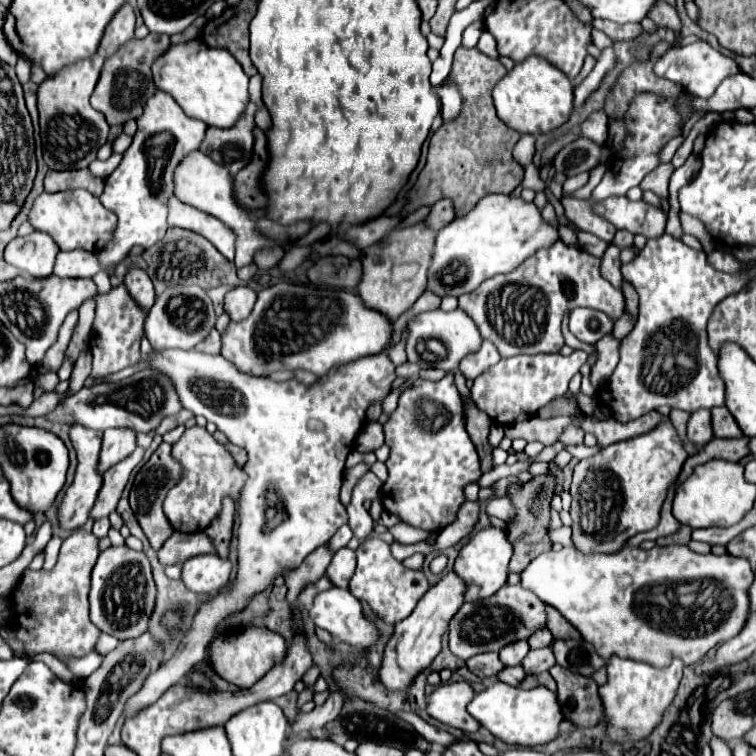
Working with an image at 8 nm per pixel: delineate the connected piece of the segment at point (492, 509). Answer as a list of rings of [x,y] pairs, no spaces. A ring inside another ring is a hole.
[[[503,496],[503,498],[491,498],[491,500],[487,502],[487,514],[489,514],[489,516],[495,516],[495,518],[499,518],[499,520],[509,522],[509,520],[515,516],[515,510],[513,510],[509,498]]]

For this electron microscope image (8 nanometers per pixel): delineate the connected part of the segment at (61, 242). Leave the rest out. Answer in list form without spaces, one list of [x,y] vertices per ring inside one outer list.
[[[65,190],[65,192],[43,192],[33,200],[33,206],[27,214],[29,224],[39,230],[47,232],[61,250],[75,250],[83,248],[89,252],[99,252],[109,242],[109,236],[113,234],[113,228],[117,224],[117,216],[109,212],[99,198],[95,198],[91,192],[85,190]]]

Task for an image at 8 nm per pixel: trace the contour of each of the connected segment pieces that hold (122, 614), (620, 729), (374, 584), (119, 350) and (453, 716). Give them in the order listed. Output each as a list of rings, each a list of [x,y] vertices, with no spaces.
[[[111,546],[103,550],[97,558],[97,564],[91,574],[91,622],[105,634],[111,634],[119,640],[141,636],[151,620],[155,610],[157,588],[151,572],[149,558],[145,552],[135,552],[127,546]]]
[[[611,656],[607,662],[609,680],[601,686],[601,698],[605,704],[605,712],[609,718],[609,738],[613,742],[625,740],[639,740],[641,736],[649,734],[663,716],[663,710],[671,704],[673,694],[683,676],[683,660],[673,658],[669,666],[655,668],[645,662],[635,662],[619,656]]]
[[[365,538],[357,548],[357,570],[351,578],[349,590],[359,602],[365,602],[379,620],[385,624],[397,624],[413,612],[417,602],[429,590],[429,582],[423,570],[409,570],[403,562],[393,558],[387,542],[381,538]]]
[[[121,284],[113,288],[105,296],[97,296],[97,314],[93,328],[97,330],[97,336],[91,340],[91,352],[93,352],[93,372],[91,378],[103,378],[111,372],[119,372],[121,368],[135,366],[141,360],[139,342],[143,336],[143,320],[145,312],[137,308],[133,298],[129,296],[127,288]]]
[[[441,682],[427,696],[427,714],[451,728],[463,732],[479,730],[479,722],[467,712],[467,704],[473,698],[473,688],[467,682]]]

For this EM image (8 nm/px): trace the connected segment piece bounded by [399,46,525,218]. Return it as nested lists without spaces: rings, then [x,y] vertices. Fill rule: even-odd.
[[[457,48],[453,70],[447,84],[455,84],[463,96],[463,110],[453,124],[443,124],[429,140],[427,164],[421,170],[417,182],[407,192],[407,204],[399,216],[407,216],[421,206],[431,206],[441,198],[453,200],[457,218],[465,216],[475,204],[487,194],[511,194],[521,182],[525,168],[511,156],[513,146],[521,138],[519,132],[503,124],[491,100],[491,90],[501,76],[505,76],[505,66],[499,60],[489,58],[481,50]],[[513,138],[513,140],[511,140]]]

